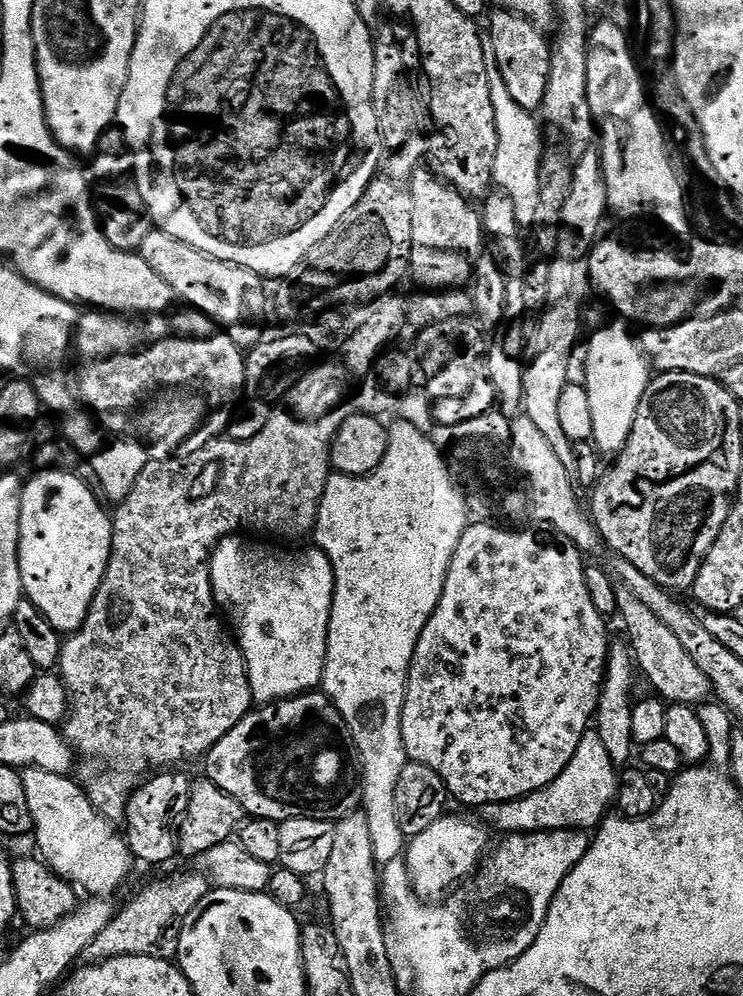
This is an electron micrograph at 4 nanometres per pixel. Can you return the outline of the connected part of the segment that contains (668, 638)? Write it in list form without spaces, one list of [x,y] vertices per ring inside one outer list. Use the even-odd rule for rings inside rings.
[[[620,586],[616,590],[616,609],[619,619],[626,628],[626,634],[636,658],[636,662],[649,684],[665,703],[698,704],[705,703],[712,694],[711,684],[702,670],[694,665],[677,637],[658,618],[652,610],[647,609],[629,588]],[[709,696],[709,697],[708,697]],[[708,697],[708,698],[707,698]]]

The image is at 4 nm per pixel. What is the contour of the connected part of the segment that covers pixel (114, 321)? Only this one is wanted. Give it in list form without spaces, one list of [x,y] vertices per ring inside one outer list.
[[[92,310],[87,313],[89,316],[81,315],[76,325],[74,333],[74,356],[80,359],[80,380],[78,376],[78,392],[84,400],[89,404],[87,407],[93,413],[105,412],[108,417],[105,418],[103,427],[109,428],[112,432],[121,432],[121,437],[131,438],[133,441],[139,442],[143,447],[147,448],[149,457],[154,460],[171,460],[181,454],[196,452],[200,448],[204,448],[212,440],[217,439],[227,429],[228,421],[234,411],[234,405],[237,403],[238,397],[241,395],[244,387],[244,358],[245,353],[231,340],[220,325],[207,316],[203,316],[201,312],[195,310],[184,310],[181,316],[176,316],[171,320],[168,314],[152,314],[141,324],[131,324],[131,319],[121,318],[116,314],[109,314],[99,310]]]

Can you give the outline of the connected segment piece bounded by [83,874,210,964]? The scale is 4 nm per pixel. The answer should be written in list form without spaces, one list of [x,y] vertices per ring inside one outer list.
[[[199,875],[160,880],[144,889],[122,912],[117,911],[113,915],[106,930],[86,946],[83,959],[88,964],[99,964],[119,956],[157,956],[160,960],[172,960],[178,950],[180,931],[186,918],[210,891],[207,875]]]

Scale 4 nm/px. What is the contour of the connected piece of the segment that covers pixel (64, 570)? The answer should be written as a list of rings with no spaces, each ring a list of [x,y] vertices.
[[[40,472],[29,484],[27,481],[23,485],[20,493],[20,573],[24,583],[24,596],[31,604],[38,606],[38,610],[42,610],[42,614],[50,622],[50,626],[54,626],[54,630],[58,630],[62,634],[77,632],[86,622],[90,602],[100,588],[102,578],[106,574],[108,559],[112,553],[112,516],[104,513],[104,508],[96,501],[95,494],[80,479],[81,477],[74,472]]]

